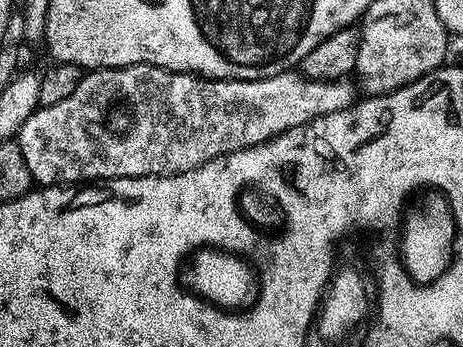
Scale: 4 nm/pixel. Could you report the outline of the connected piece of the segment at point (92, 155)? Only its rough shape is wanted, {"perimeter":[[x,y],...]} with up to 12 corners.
{"perimeter":[[99,66],[16,143],[40,186],[175,176],[355,103],[294,70]]}

